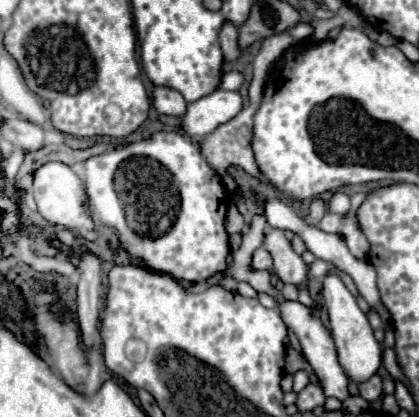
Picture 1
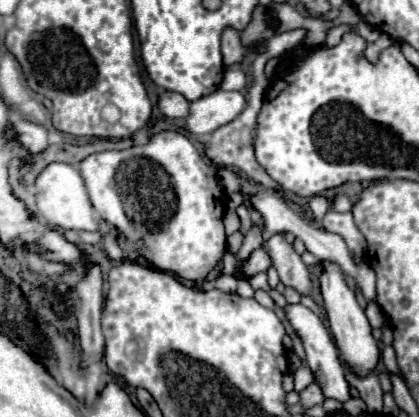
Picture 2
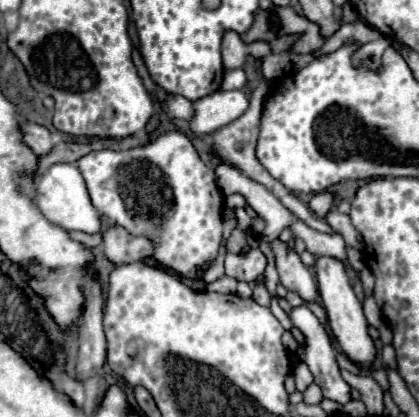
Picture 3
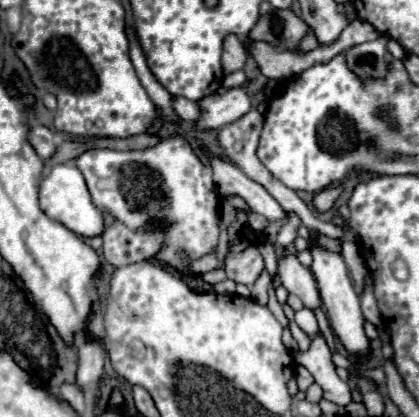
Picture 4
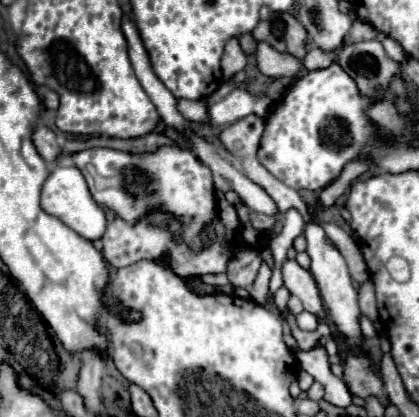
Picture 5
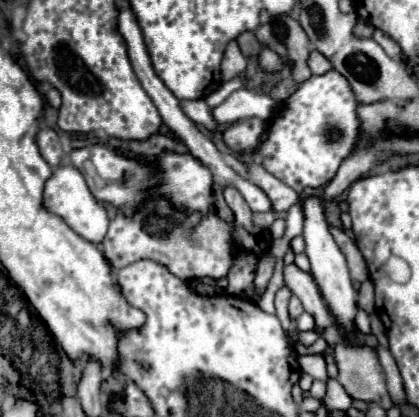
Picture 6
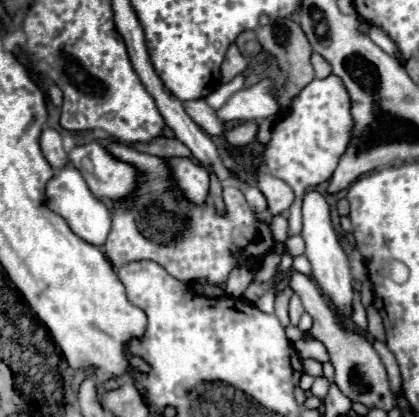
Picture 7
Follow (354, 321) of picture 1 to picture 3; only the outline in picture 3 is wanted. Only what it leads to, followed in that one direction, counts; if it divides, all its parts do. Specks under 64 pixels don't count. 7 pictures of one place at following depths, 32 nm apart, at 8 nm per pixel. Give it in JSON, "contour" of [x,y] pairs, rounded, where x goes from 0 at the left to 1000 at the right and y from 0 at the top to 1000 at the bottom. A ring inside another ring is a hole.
{"contour":[[[754,614],[749,652],[759,667],[759,695],[768,710],[768,734],[783,753],[783,777],[788,777],[792,801],[802,806],[821,849],[840,868],[854,868],[864,878],[883,878],[883,868],[893,863],[893,849],[897,849],[893,815],[878,806],[878,772],[874,772],[864,734],[835,686],[835,667],[831,667],[831,647],[826,647],[821,628],[802,624],[792,614]]]}

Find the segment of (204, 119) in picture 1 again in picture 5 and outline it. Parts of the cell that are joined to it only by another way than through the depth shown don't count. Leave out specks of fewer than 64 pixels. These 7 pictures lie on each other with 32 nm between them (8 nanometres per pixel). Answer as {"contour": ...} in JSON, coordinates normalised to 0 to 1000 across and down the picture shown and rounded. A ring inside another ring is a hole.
{"contour":[[[563,211],[535,240],[496,254],[496,273],[501,273],[501,293],[511,302],[539,302],[539,297],[578,288],[597,273],[635,283],[644,273],[649,254],[654,254],[654,245],[635,225],[606,230],[582,211]]]}

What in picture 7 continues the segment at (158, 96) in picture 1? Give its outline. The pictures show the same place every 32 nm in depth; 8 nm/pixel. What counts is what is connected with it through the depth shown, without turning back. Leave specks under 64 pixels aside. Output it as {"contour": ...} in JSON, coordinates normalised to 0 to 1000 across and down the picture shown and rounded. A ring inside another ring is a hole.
{"contour":[[[482,235],[439,245],[439,264],[449,278],[501,326],[530,326],[535,321],[535,293],[516,278],[516,264],[501,259]]]}

